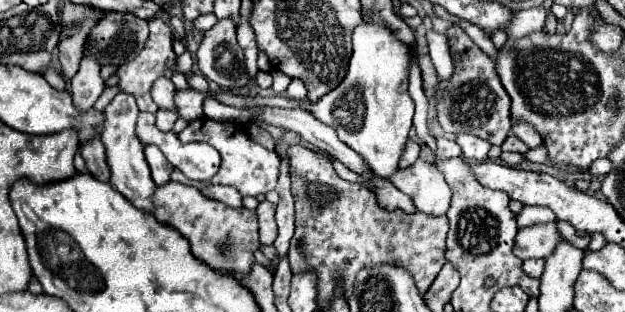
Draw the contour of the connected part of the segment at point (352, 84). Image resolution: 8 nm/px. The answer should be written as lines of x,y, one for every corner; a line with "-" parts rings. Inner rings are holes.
362,18
352,30
352,58
344,80
318,102
298,102
286,96
264,96
264,106
300,108
316,116
320,122
334,126
338,138
358,150
370,164
374,174
390,178
398,170
408,132
412,128
414,102
408,94
410,76
410,46
398,40
386,24

